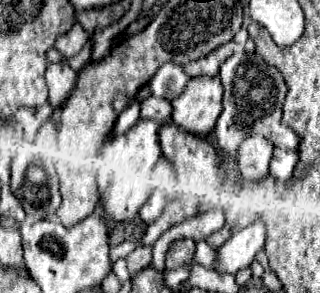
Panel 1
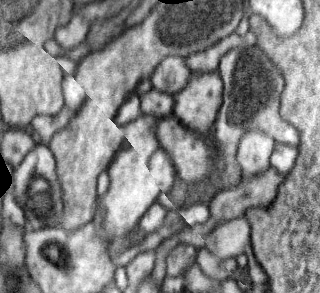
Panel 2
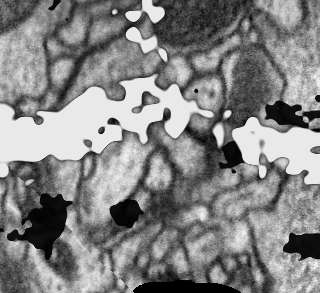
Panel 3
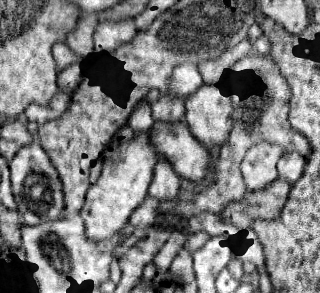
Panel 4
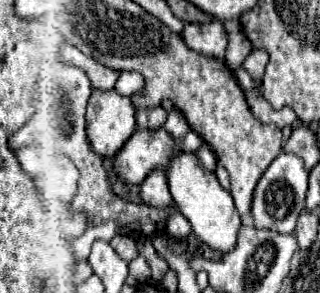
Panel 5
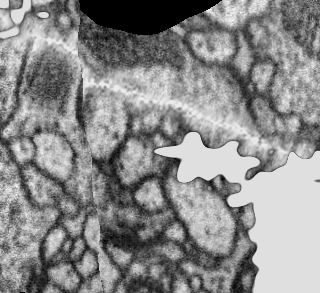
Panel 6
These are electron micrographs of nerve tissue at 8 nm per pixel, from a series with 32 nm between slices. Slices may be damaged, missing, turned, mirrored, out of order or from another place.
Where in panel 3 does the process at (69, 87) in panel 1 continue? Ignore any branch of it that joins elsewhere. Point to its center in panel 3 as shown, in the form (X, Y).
(61, 72)

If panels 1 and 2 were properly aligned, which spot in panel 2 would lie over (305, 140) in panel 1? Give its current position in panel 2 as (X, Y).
(304, 133)

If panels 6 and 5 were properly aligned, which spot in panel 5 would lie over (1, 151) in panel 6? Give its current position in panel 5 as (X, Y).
(9, 160)

